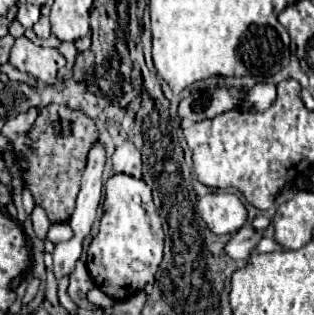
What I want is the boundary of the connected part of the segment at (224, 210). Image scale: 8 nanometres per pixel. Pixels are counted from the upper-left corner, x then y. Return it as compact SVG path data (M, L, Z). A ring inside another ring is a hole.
M229 192L201 196L197 210L213 234L233 234L247 224L245 204Z

